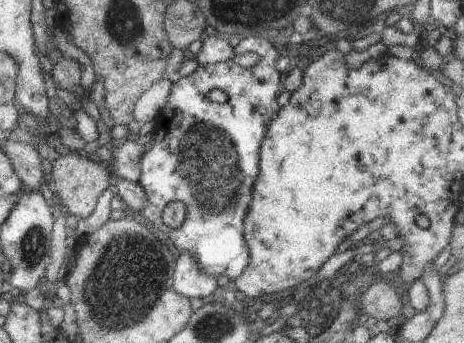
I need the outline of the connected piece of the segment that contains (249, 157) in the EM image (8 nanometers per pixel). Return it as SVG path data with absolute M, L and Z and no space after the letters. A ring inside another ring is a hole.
M252 37L252 39L240 41L240 43L233 48L233 52L235 56L242 55L243 53L256 53L256 55L258 55L258 61L251 68L243 68L235 63L233 59L226 60L224 63L220 62L205 66L199 65L192 74L185 78L181 78L178 82L171 85L167 106L162 108L160 113L155 117L153 140L148 146L146 153L142 156L141 176L138 182L149 199L145 209L140 212L155 225L156 229L158 229L158 235L162 235L162 239L166 239L166 243L170 243L170 247L178 247L178 251L193 255L204 273L213 275L216 279L218 275L227 275L229 279L235 280L239 275L242 275L242 271L245 270L249 262L249 249L246 240L243 238L244 218L251 202L252 187L259 174L259 153L261 143L265 138L271 119L274 119L274 116L278 113L280 108L278 106L278 83L280 83L279 65L282 56L267 39L262 39L262 37ZM210 89L222 89L228 96L227 101L221 104L212 102L206 96L206 93L208 93ZM172 201L182 201L182 203L186 205L186 218L178 229L170 229L170 227L166 227L164 222L162 222L162 211L164 211L164 207L166 207L168 203L172 203Z

